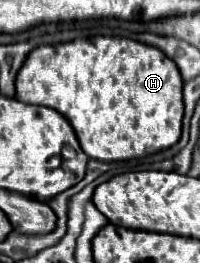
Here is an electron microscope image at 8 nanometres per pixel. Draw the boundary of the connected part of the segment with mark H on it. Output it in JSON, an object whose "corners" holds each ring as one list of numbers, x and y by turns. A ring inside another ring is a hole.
{"corners":[[98,36,98,42,92,40,74,40,74,42,66,42,66,44,58,44,58,46,38,46,34,52,30,52,30,56,26,58,24,66,18,72,16,78,16,100,22,100,26,104,38,104,38,106,48,106,58,110,62,116,66,116,66,120,72,124,72,128,76,130,78,142,82,146,82,150,94,158,94,160,104,160,104,162,114,162,114,160,130,160,130,158,140,158,140,156,148,156,156,150,164,150,174,146,180,140,180,128,182,128,182,116,184,116,184,102,182,102,182,78,180,72,176,68,176,64,164,56,158,48,154,46,146,46,142,42,130,40,130,38,118,38,118,36]]}

